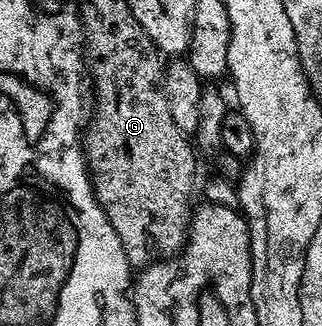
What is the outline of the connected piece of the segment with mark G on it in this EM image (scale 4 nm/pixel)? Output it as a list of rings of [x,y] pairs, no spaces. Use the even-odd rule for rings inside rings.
[[[89,23],[93,29],[83,29],[83,40],[85,42],[85,69],[89,74],[89,81],[95,84],[95,118],[90,118],[89,124],[85,129],[85,136],[82,138],[83,158],[87,161],[87,172],[91,174],[91,186],[95,192],[95,198],[105,211],[109,223],[113,223],[113,231],[117,231],[117,239],[121,239],[121,247],[125,251],[128,263],[133,267],[146,267],[152,261],[160,260],[161,255],[170,259],[180,252],[184,241],[187,240],[187,230],[191,224],[193,204],[191,205],[191,184],[195,181],[195,157],[196,150],[189,140],[188,134],[181,132],[177,123],[173,123],[173,115],[169,115],[169,103],[167,94],[163,92],[163,70],[165,68],[164,58],[159,49],[145,35],[145,27],[125,27],[131,23],[123,23],[123,27],[101,27],[101,23]]]

